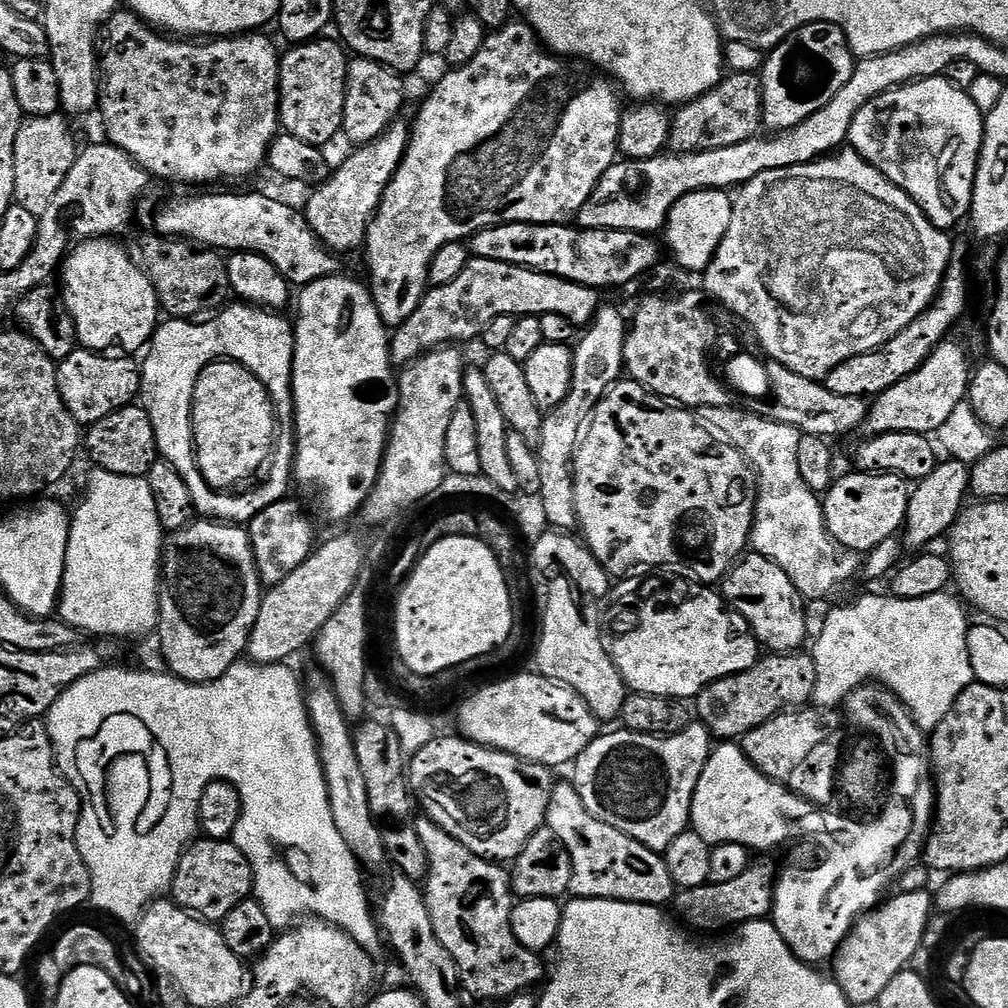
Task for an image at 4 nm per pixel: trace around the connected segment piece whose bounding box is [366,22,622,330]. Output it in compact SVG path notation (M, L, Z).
M509 22L501 28L489 31L484 40L482 50L466 66L453 68L445 71L445 76L436 84L436 89L424 100L420 113L416 116L416 125L410 128L410 139L408 149L390 182L386 186L386 194L376 211L376 217L372 219L372 225L368 228L366 237L366 249L368 248L368 276L372 279L370 291L372 300L376 304L378 314L382 322L389 329L395 330L400 327L414 310L422 302L424 293L428 291L428 271L434 254L447 244L464 242L471 237L473 232L481 232L483 228L498 226L499 224L568 224L572 219L579 217L582 206L590 198L590 194L598 186L602 174L610 170L612 164L617 163L620 147L618 146L618 130L620 129L621 97L614 87L613 81L605 73L597 70L593 65L573 59L569 62L548 51L534 29L523 22Z

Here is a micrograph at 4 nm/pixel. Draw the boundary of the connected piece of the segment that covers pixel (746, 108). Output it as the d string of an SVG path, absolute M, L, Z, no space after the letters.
M728 72L706 94L675 109L667 151L681 156L722 150L722 146L738 146L747 140L757 139L761 135L763 123L759 75L754 72Z

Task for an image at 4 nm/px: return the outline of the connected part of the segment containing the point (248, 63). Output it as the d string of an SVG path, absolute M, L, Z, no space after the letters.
M117 10L116 13L111 16L106 23L104 23L102 29L102 39L99 41L99 56L98 56L98 79L100 82L100 102L98 105L98 116L104 119L104 132L106 135L107 143L118 146L126 154L130 154L130 158L134 158L134 162L138 162L142 167L146 169L149 177L155 178L156 176L160 180L173 180L176 184L212 184L208 186L216 186L219 180L236 180L239 176L248 176L251 172L256 172L261 167L265 167L268 151L270 146L276 141L278 133L281 131L280 127L280 58L281 53L276 52L276 48L272 45L272 40L268 34L245 34L242 36L222 36L219 38L208 38L203 42L197 42L192 38L169 38L167 35L161 34L159 31L153 30L149 25L145 24L135 12L127 10Z

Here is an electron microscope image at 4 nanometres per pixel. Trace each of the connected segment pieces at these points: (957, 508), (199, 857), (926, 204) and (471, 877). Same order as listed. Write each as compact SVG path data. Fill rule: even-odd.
M944 458L937 463L935 470L926 478L922 478L911 489L908 497L908 509L902 529L902 544L905 549L924 550L940 535L951 533L952 525L959 518L965 507L964 495L967 497L972 483L972 473L969 465L960 460ZM928 544L928 545L927 545Z
M197 838L189 844L178 862L178 870L174 874L170 889L170 899L173 904L209 922L224 920L226 914L230 914L230 910L238 906L238 902L247 900L252 895L252 867L242 854L242 850L238 850L238 846L232 840L209 840L207 838Z
M935 76L934 78L926 78L925 80L915 80L912 84L905 84L902 90L883 92L878 98L866 102L866 106L862 106L862 110L858 110L858 118L854 118L854 122L850 126L848 139L854 151L863 160L868 161L869 164L873 164L891 184L902 189L922 209L926 214L926 218L935 228L952 230L952 227L963 216L965 219L972 211L972 191L974 190L974 182L976 181L976 167L980 161L980 151L982 150L982 142L984 141L984 118L985 113L980 112L978 106L974 106L974 102L968 97L967 92L958 90L958 86L954 86L951 82L945 80L943 76Z
M424 818L421 821L421 824L418 824L418 831L422 838L422 846L426 846L428 851L428 875L422 884L424 901L438 942L446 946L450 958L456 963L456 979L459 987L480 1000L497 1000L497 1002L509 1000L519 992L535 989L537 987L535 984L539 985L545 979L544 964L540 961L543 959L537 953L526 950L518 942L518 938L514 938L514 930L510 926L514 893L509 873L505 869L503 872L500 869L503 867L499 863L484 860L466 850L466 846L450 838L450 834L446 834L446 830L438 827L433 820Z

